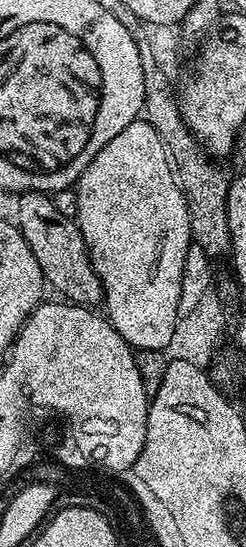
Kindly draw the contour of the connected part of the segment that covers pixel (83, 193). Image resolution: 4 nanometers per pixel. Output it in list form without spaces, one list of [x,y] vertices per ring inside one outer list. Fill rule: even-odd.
[[[148,122],[126,125],[114,141],[106,141],[106,145],[98,149],[94,161],[86,165],[74,190],[78,197],[75,220],[88,246],[92,267],[104,286],[102,307],[108,322],[136,351],[163,351],[170,345],[176,322],[181,317],[182,265],[186,265],[186,253],[193,240],[184,191],[176,182],[172,160],[162,139]]]

